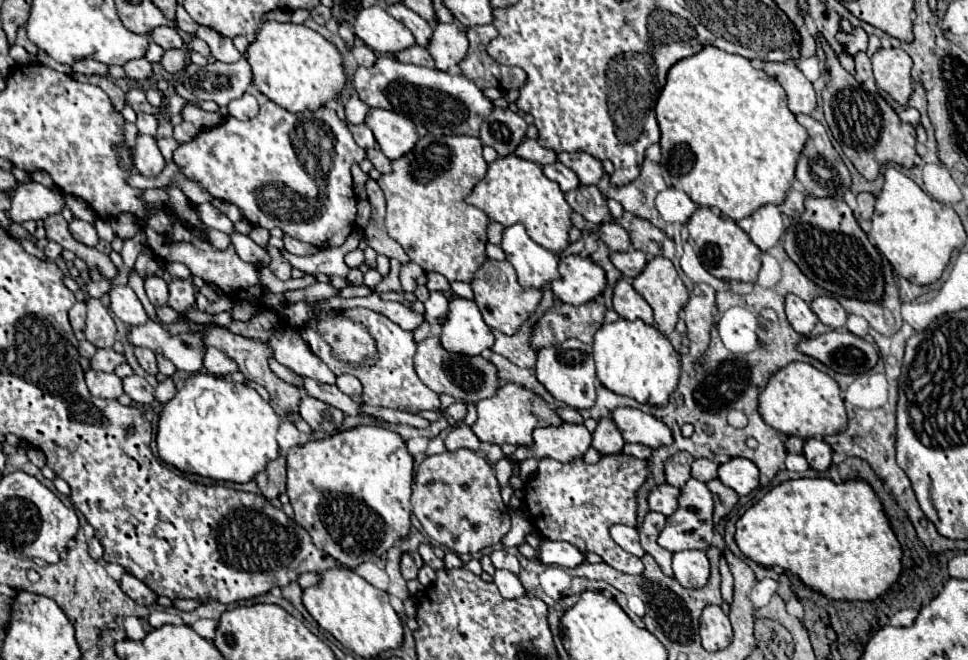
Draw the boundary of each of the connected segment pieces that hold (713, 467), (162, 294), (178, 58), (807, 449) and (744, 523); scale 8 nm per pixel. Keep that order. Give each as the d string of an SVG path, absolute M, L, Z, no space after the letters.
M699 458L693 462L691 466L691 478L701 480L701 482L709 482L713 478L717 478L717 464L705 458Z
M149 276L149 278L145 280L145 292L147 292L147 296L149 296L149 300L151 300L151 304L153 304L155 308L167 304L169 292L167 292L167 282L165 282L163 278L159 278L159 276Z
M167 50L163 54L163 58L161 58L161 66L167 72L171 72L171 74L179 72L185 66L185 54L183 54L183 50Z
M809 438L803 444L803 456L807 458L809 466L823 472L831 466L831 446L825 444L821 438Z
M797 478L781 482L739 518L735 542L747 558L761 566L781 566L805 586L819 590L819 594L831 600L875 600L897 582L903 570L903 550L897 534L891 530L887 514L883 514L879 496L861 478L841 484L835 484L829 478Z

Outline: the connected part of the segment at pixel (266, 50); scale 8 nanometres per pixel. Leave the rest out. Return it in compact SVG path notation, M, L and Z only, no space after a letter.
M267 20L255 40L247 46L245 58L253 68L253 86L289 112L313 112L335 98L345 86L345 70L339 50L321 34L301 24Z

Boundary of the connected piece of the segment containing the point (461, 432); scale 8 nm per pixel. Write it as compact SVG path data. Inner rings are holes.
M469 426L455 428L455 430L445 438L445 448L447 448L447 450L457 450L457 448L471 448L471 450L477 450L479 444L481 444L479 438L471 432Z

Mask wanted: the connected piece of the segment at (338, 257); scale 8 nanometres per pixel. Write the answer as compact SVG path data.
M357 228L347 240L343 246L339 248L323 248L319 250L317 254L311 254L311 256L296 256L293 255L287 250L282 249L280 253L283 254L285 260L289 260L295 268L303 270L305 274L327 274L327 276L341 276L345 278L349 274L349 266L345 264L345 254L355 250L359 240L363 238L363 232Z

